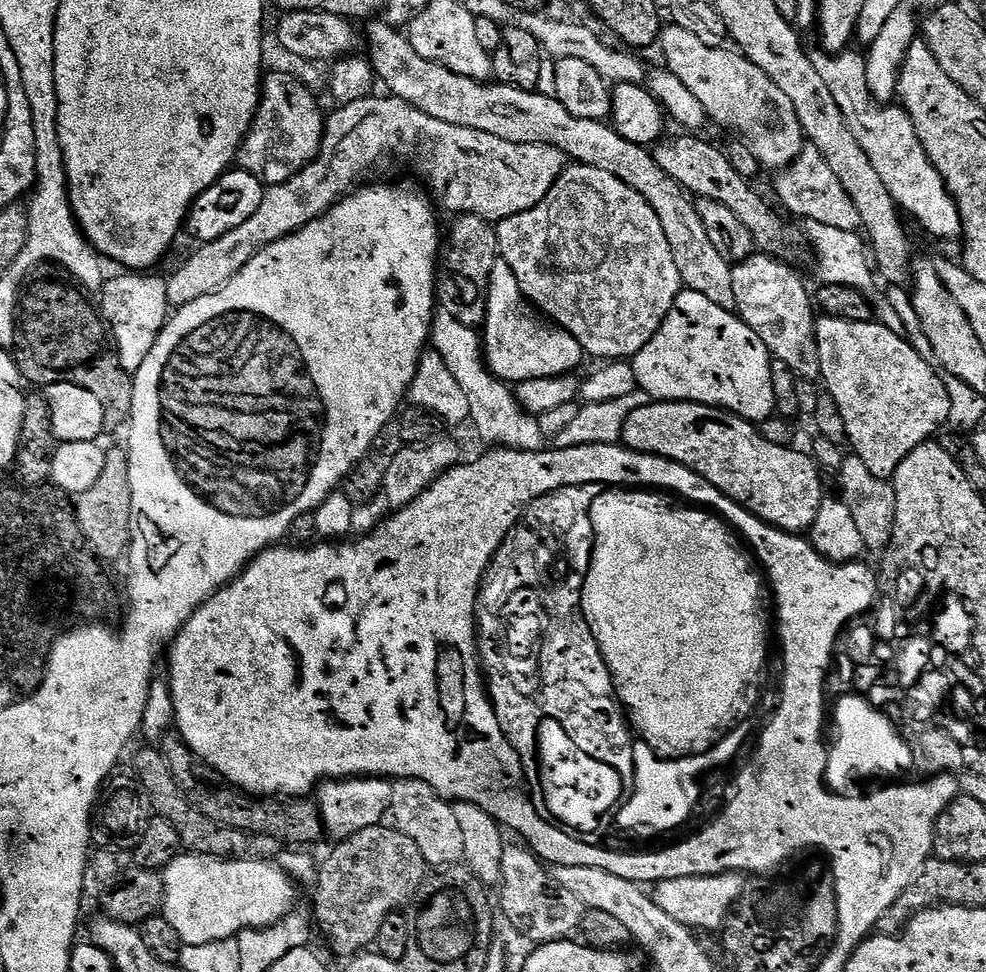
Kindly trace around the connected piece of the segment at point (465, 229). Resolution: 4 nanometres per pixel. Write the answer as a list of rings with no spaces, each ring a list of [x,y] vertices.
[[[460,214],[452,224],[452,233],[446,236],[446,255],[438,272],[438,304],[462,325],[479,329],[484,323],[490,270],[498,258],[496,230],[480,216]]]

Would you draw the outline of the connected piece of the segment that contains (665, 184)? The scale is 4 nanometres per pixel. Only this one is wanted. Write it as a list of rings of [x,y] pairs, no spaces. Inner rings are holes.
[[[378,22],[369,26],[368,52],[375,79],[381,85],[384,83],[391,95],[422,110],[422,114],[454,126],[494,134],[506,142],[549,144],[575,163],[606,170],[606,174],[614,174],[614,178],[626,182],[626,186],[638,190],[638,194],[642,194],[642,198],[654,206],[654,214],[658,214],[658,222],[662,222],[662,231],[670,244],[670,254],[674,254],[674,266],[678,266],[681,285],[689,292],[705,295],[716,306],[735,311],[731,282],[733,265],[728,264],[718,250],[714,250],[710,238],[706,238],[706,230],[702,227],[693,201],[680,185],[664,173],[655,155],[645,145],[626,142],[626,138],[618,135],[616,129],[607,123],[575,117],[555,96],[454,74],[446,66],[422,58],[422,54],[410,46],[407,35],[388,23]]]

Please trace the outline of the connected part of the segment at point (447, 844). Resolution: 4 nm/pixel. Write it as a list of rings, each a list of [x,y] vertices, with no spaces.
[[[398,780],[392,784],[392,788],[390,816],[394,818],[393,825],[414,839],[429,867],[444,870],[459,865],[465,856],[464,837],[453,805],[421,780]]]

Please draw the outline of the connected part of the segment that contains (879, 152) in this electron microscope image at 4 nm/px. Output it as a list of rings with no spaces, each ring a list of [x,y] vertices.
[[[852,51],[811,57],[812,65],[822,76],[822,82],[826,84],[844,115],[848,132],[866,154],[870,166],[892,195],[892,201],[901,213],[909,212],[930,235],[937,236],[940,240],[952,240],[955,236],[957,239],[962,229],[956,203],[952,201],[952,195],[948,193],[936,167],[928,161],[924,147],[916,137],[912,119],[903,107],[877,106],[874,103],[866,86],[865,57]]]

